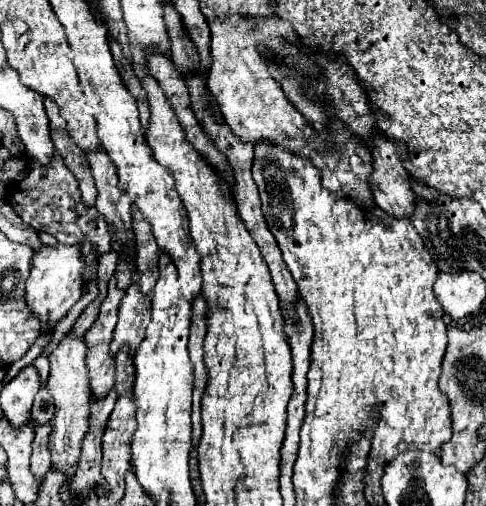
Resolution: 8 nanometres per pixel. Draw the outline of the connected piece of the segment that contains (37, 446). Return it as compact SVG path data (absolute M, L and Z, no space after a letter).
M48 424L34 427L35 437L32 441L32 473L42 483L44 475L50 471L48 467L48 439L52 426Z

